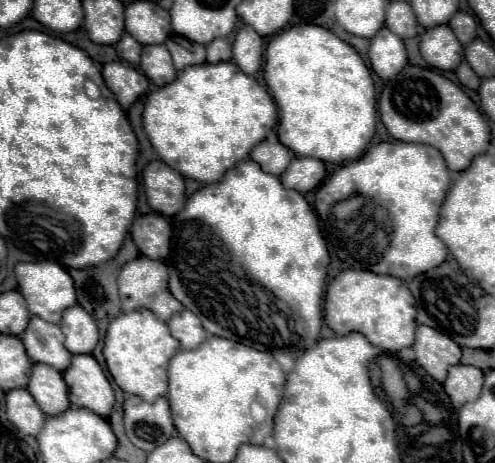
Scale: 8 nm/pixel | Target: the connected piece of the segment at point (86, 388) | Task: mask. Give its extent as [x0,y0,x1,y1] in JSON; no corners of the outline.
[64,355,114,417]

